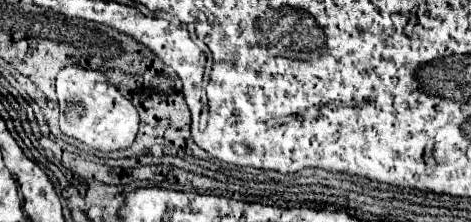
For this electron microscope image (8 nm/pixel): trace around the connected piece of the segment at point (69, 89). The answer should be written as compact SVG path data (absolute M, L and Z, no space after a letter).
M65 66L57 74L57 96L61 108L59 128L63 134L73 136L87 146L103 152L123 150L133 144L139 126L137 108L107 80L103 72Z

